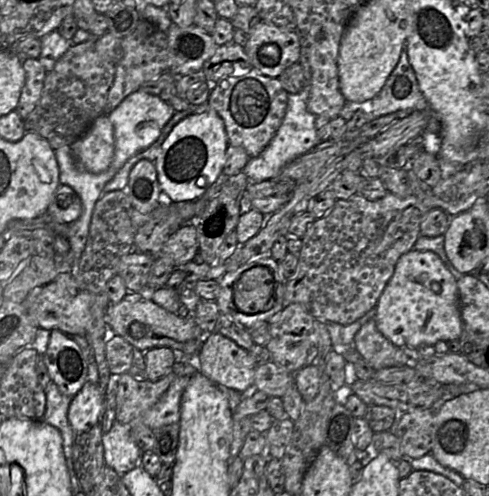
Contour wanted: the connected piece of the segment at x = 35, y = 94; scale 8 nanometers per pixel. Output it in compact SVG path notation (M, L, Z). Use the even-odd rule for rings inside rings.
M24 59L25 82L15 111L24 121L41 98L46 70L38 59Z

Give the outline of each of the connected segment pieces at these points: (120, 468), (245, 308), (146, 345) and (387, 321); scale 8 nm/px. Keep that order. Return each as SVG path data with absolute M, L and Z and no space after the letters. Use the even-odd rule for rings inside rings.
M115 421L111 429L107 433L103 434L102 441L104 463L106 466L113 469L120 477L140 464L142 451L136 444L130 425Z
M254 267L239 277L234 284L236 307L245 314L265 312L275 303L275 280L269 268Z
M128 291L118 304L112 305L110 302L107 325L110 334L122 337L134 349L146 352L152 348L168 347L185 358L195 358L206 337L193 316L180 318L155 304L149 295L140 292Z
M410 250L398 259L375 309L377 329L397 347L459 339L463 330L457 280L432 251Z

